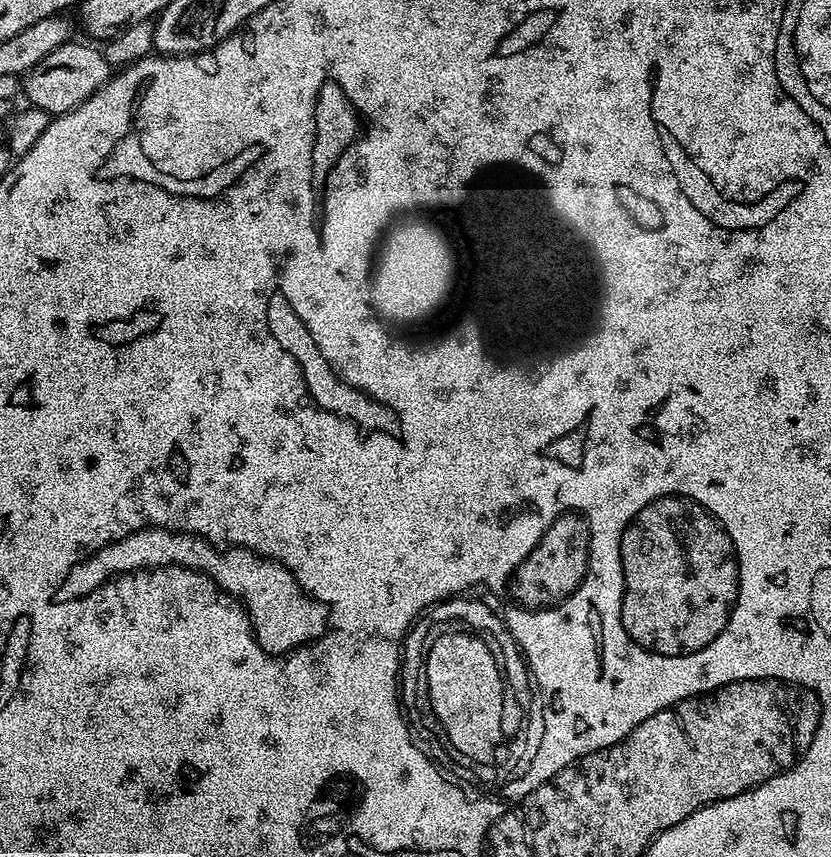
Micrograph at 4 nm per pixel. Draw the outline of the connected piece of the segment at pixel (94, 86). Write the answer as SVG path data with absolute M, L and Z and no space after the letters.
M69 42L58 46L58 50L50 50L38 66L29 69L22 76L24 96L33 108L41 108L49 116L61 116L78 107L86 98L90 98L113 75L113 65L106 62L103 51L99 47L88 44Z

